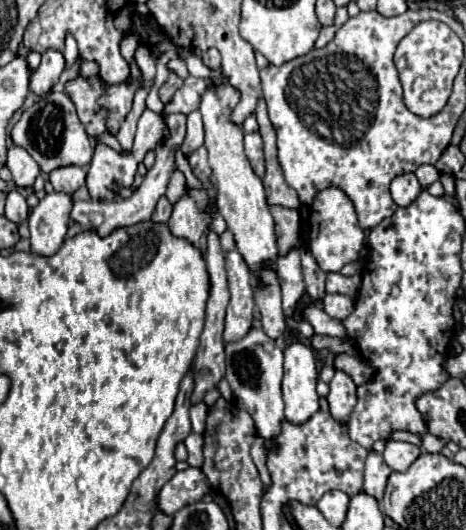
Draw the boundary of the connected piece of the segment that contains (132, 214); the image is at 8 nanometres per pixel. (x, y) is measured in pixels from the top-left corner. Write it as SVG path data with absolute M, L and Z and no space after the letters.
M169 114L167 116L167 126L171 130L171 138L169 140L161 140L155 148L155 154L157 154L157 160L153 164L153 168L147 172L147 176L143 178L143 184L135 190L135 194L127 200L115 200L115 202L93 202L93 200L87 200L87 202L81 202L81 200L75 200L73 202L73 210L71 210L71 218L81 224L83 230L93 230L97 232L97 236L109 236L113 230L117 228L129 228L133 224L139 224L139 222L145 222L151 218L155 206L157 206L157 200L165 194L167 190L167 184L169 184L169 178L175 170L175 164L173 164L173 152L177 146L181 146L183 138L185 138L185 114Z

